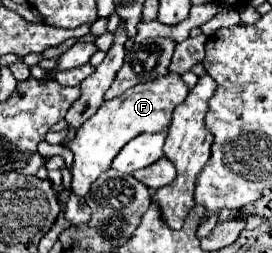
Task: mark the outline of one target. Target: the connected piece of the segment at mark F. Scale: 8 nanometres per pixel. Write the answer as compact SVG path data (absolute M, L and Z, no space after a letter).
M168 72L166 76L160 76L156 80L150 80L150 82L142 82L142 84L136 84L132 86L126 94L118 96L118 98L112 98L112 100L104 100L102 106L98 108L98 112L94 116L90 116L82 126L80 130L76 132L76 138L72 142L68 142L68 150L74 152L74 166L72 166L72 190L82 198L84 202L84 194L90 190L90 184L96 180L96 176L100 176L102 172L106 172L114 160L114 156L122 150L124 144L128 144L132 138L136 138L138 134L156 134L160 130L164 130L172 118L172 112L178 104L182 104L188 96L188 86L184 84L184 80L180 78L180 74L174 74L174 72Z

